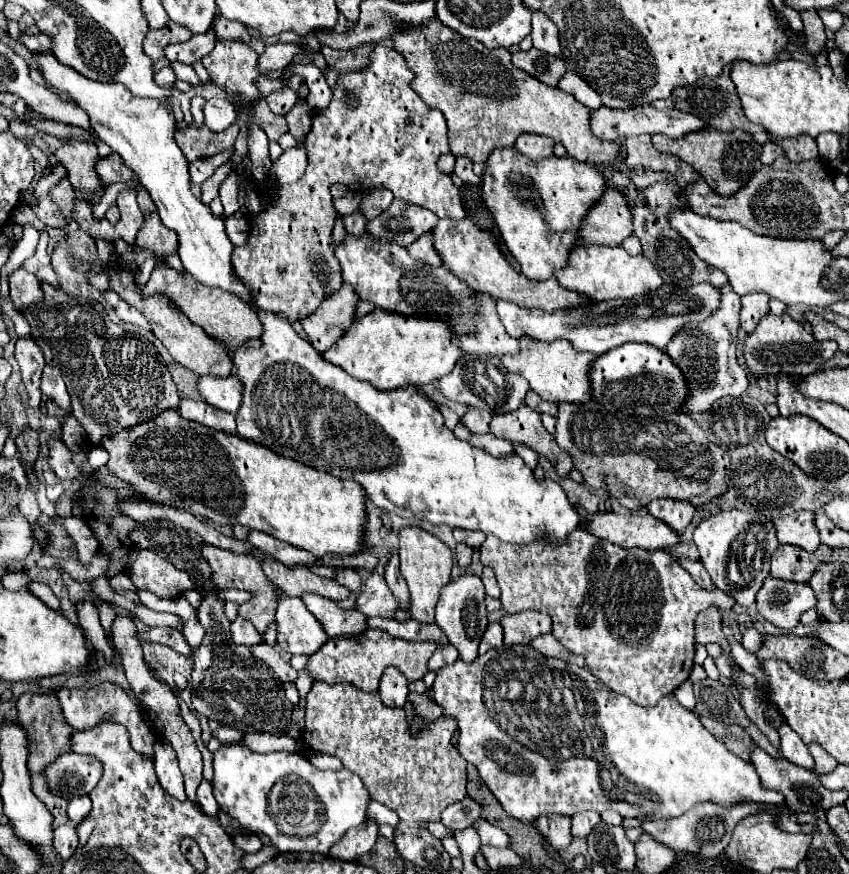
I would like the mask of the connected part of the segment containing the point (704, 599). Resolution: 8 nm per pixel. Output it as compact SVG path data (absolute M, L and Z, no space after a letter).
M582 529L582 533L572 533L568 535L568 545L564 547L540 547L540 543L534 543L532 547L523 547L523 545L506 543L496 539L494 535L488 535L486 541L480 547L480 559L482 565L488 565L496 571L496 579L502 591L502 607L506 613L520 613L520 611L540 611L540 613L548 613L554 621L554 637L572 653L582 655L586 659L586 667L588 671L598 677L604 685L608 685L612 691L616 693L624 693L626 697L630 697L636 705L656 705L658 699L662 699L664 695L670 695L680 683L684 683L690 677L692 671L692 659L694 659L694 619L700 611L704 611L710 605L716 605L718 609L732 609L734 607L734 599L732 595L728 595L726 591L706 591L702 589L692 575L680 565L678 559L674 559L670 553L666 551L646 551L646 549L624 549L618 547L610 541L604 541L592 533L586 533Z

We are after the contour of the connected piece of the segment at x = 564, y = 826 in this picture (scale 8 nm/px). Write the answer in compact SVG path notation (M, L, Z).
M556 813L540 815L540 819L536 821L536 827L542 835L546 835L546 839L550 839L550 845L554 849L564 849L572 841L568 815L556 815Z

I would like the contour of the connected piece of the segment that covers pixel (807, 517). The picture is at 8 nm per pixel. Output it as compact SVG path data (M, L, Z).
M794 511L776 521L778 541L788 545L798 545L806 551L814 551L820 545L820 533L814 523L814 511Z

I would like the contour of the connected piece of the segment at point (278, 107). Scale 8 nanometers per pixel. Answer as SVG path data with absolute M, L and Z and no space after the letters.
M280 89L280 91L274 91L266 97L266 103L268 107L276 113L276 115L286 115L298 101L298 93L292 91L292 89Z

